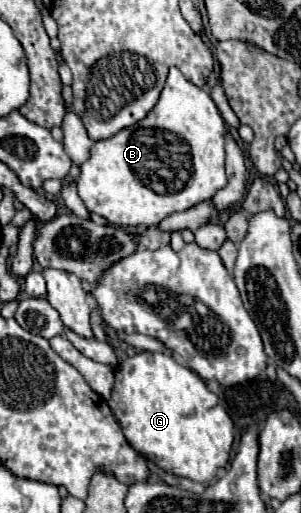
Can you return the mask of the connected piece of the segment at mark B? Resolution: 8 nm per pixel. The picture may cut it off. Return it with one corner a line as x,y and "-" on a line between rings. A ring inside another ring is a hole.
169,68
165,88
155,108
137,124
123,128
107,140
99,140
91,148
91,158
81,166
77,190
89,212
109,220
113,226
151,228
173,212
187,210
197,202
209,200
217,190
225,188
225,122
211,100
199,86
191,84
179,68

